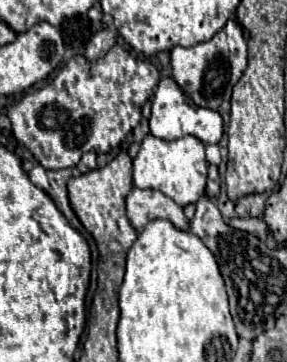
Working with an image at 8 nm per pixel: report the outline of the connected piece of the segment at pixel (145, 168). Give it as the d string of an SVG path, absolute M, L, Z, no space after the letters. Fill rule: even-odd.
M148 135L132 161L132 179L138 189L158 189L172 197L180 207L196 203L204 195L206 175L208 163L204 157L204 145L192 135L180 137L176 141L162 141Z

